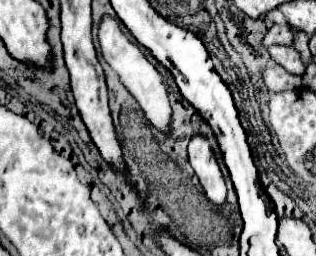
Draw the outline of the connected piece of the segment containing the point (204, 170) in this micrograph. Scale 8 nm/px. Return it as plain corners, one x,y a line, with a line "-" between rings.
193,136
193,140
189,142
189,164
195,170
209,202
223,206
227,200
225,180
223,180
223,174
219,170
215,156
213,156
211,146
203,136

